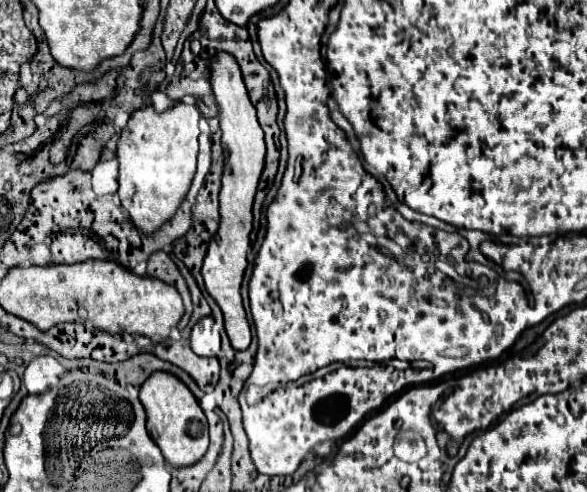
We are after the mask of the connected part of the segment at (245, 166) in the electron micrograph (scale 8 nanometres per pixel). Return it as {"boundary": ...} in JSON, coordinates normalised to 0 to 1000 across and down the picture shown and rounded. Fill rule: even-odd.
{"boundary":[[[363,112],[363,128],[356,128],[356,165],[363,177],[363,193],[373,217],[373,250],[376,250],[376,291],[380,291],[380,356],[376,356],[376,388],[373,388],[373,433],[376,453],[370,474],[359,482],[353,518],[346,526],[346,571],[356,600],[376,624],[383,640],[383,673],[394,701],[404,713],[414,713],[428,697],[428,669],[421,657],[421,640],[411,616],[411,571],[421,543],[421,510],[424,510],[424,474],[431,449],[431,400],[438,388],[438,368],[448,348],[451,323],[451,287],[448,262],[438,250],[434,217],[424,205],[411,140],[397,112]]]}

